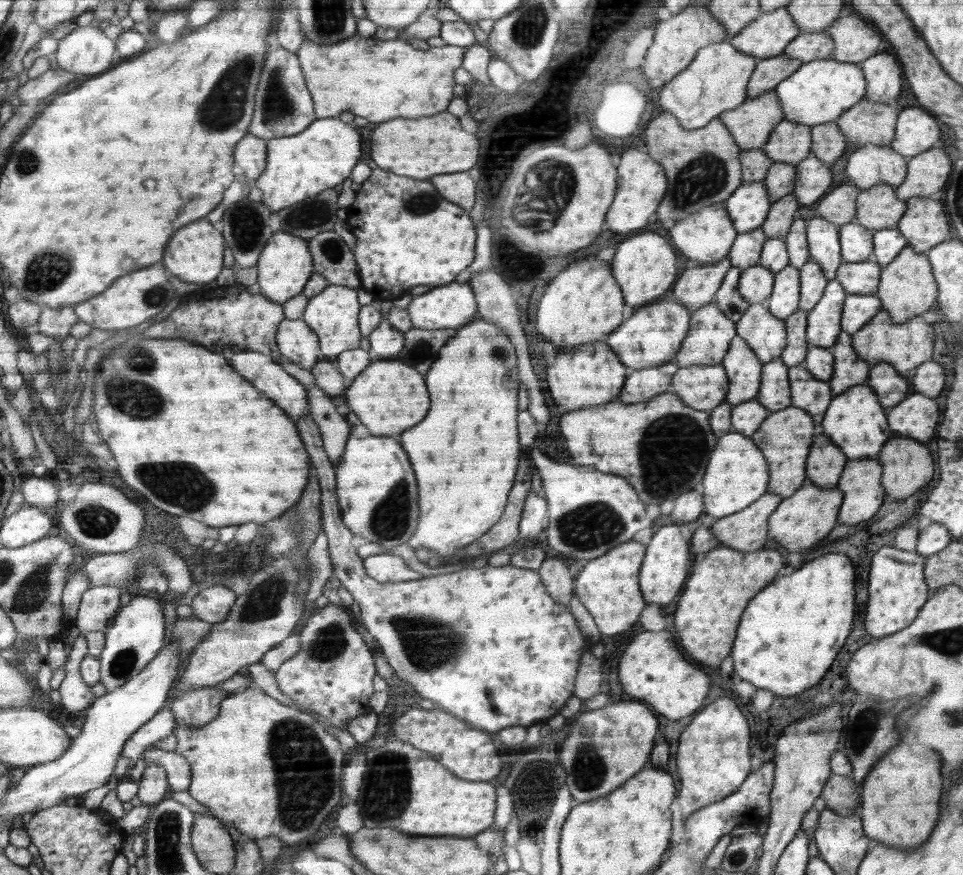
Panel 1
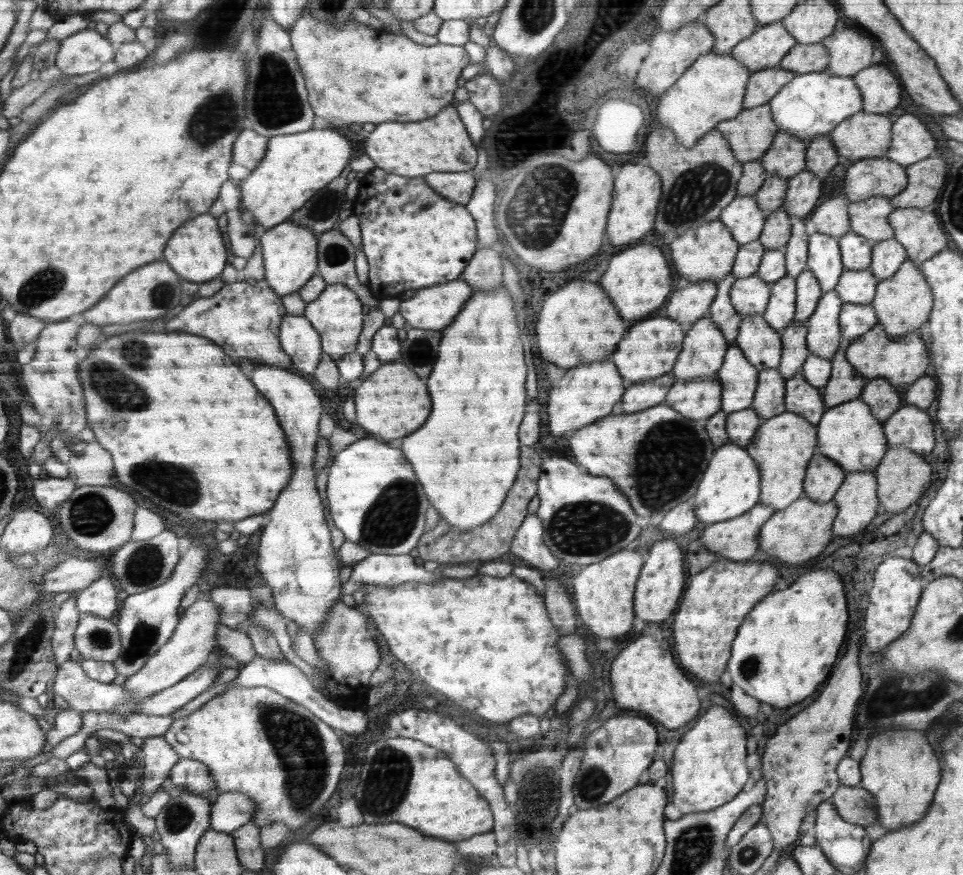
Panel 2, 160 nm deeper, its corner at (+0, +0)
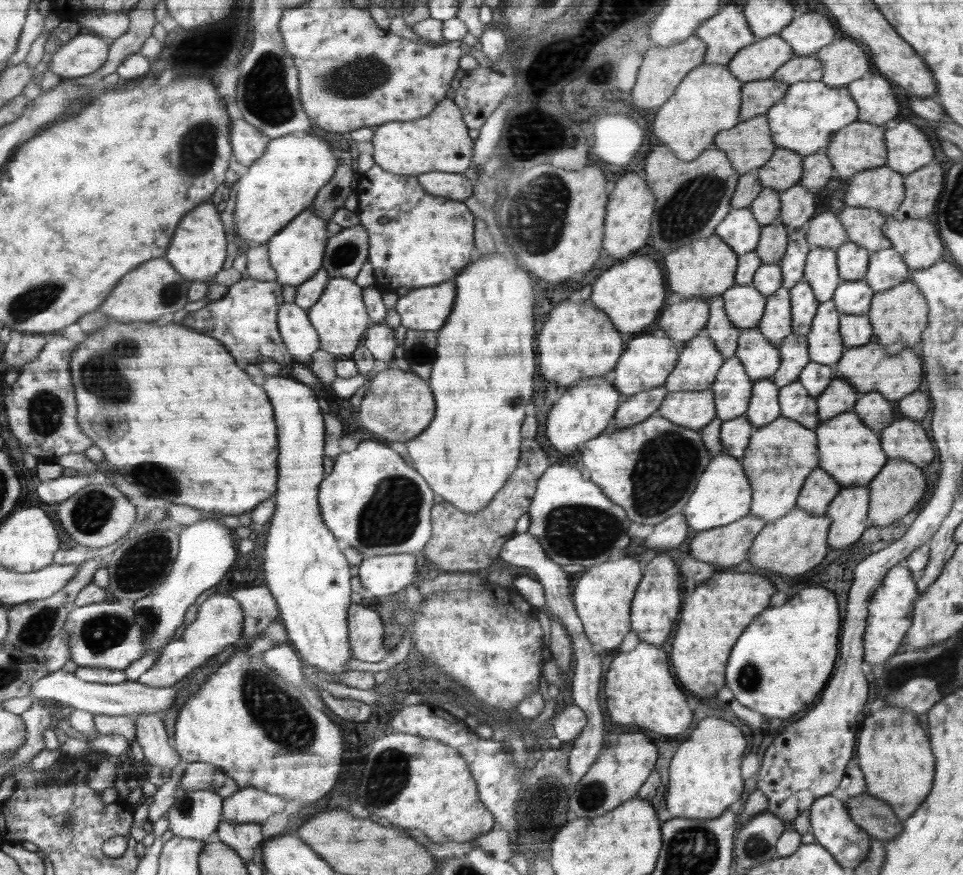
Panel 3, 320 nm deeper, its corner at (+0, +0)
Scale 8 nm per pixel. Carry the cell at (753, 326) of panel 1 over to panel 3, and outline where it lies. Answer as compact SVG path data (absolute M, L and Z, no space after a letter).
M757 326L740 329L735 355L741 360L746 373L754 383L772 378L780 367L778 347L770 344L769 340L762 336Z

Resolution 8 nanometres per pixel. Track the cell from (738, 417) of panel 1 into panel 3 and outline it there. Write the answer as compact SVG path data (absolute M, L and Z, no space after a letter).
M745 415L726 422L722 421L720 440L724 445L725 453L741 460L745 456L746 447L749 446L755 430L756 428L750 424Z

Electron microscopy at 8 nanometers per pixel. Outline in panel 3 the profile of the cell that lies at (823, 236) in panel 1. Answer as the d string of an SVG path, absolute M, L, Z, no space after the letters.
M821 246L812 248L807 254L803 280L812 287L819 303L833 300L834 291L844 282L837 267L837 252Z

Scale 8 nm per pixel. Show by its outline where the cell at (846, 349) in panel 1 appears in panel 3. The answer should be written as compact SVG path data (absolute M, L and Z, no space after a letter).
M835 374L825 392L816 400L817 416L820 417L820 422L826 422L838 414L853 410L859 398L860 394L857 389L849 382L837 378Z

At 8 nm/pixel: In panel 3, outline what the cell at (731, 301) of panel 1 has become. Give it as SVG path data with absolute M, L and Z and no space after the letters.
M715 295L715 298L710 300L709 320L705 330L709 332L709 337L720 349L725 360L736 354L740 329L736 328L727 317L721 295Z

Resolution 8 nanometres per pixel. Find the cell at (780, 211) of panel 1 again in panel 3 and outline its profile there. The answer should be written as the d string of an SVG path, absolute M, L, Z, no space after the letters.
M776 221L761 228L761 238L756 248L763 264L777 264L788 250L790 230Z

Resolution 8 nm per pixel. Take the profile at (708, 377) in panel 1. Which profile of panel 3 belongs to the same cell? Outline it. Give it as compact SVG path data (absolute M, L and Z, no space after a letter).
M711 388L669 392L653 415L699 431L717 418L716 397Z

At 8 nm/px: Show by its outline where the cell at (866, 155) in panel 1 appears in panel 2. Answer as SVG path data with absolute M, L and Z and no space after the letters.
M888 158L860 160L852 163L844 180L843 194L851 203L887 196L892 200L909 184L908 169Z

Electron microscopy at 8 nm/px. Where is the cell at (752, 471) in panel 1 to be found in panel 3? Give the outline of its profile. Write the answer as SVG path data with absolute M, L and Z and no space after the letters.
M723 453L712 458L682 510L691 533L711 530L744 519L752 511L752 489L740 459Z

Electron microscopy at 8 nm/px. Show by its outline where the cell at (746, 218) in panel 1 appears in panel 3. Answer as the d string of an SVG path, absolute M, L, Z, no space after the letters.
M747 206L731 210L717 228L716 234L734 249L737 256L740 256L757 248L761 238L761 228Z

